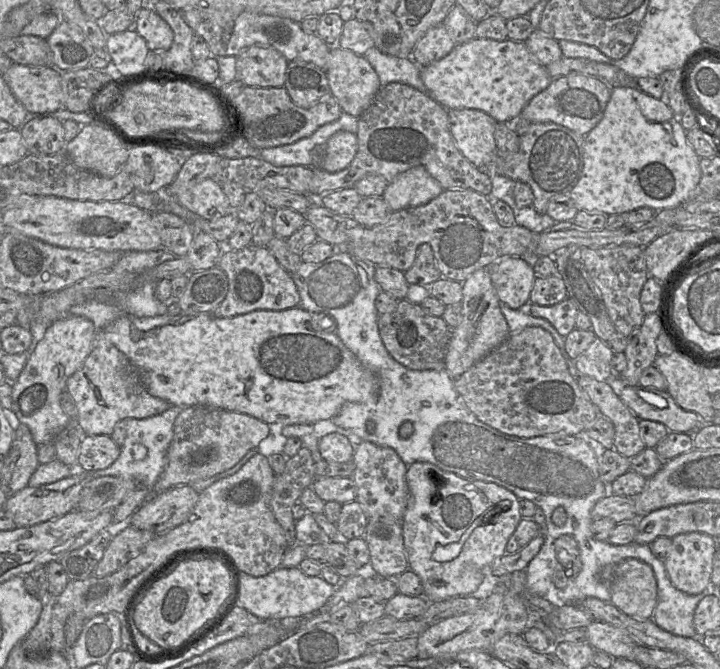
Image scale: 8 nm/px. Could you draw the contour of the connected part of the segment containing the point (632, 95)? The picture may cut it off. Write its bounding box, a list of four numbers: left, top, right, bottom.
[569,87,701,215]

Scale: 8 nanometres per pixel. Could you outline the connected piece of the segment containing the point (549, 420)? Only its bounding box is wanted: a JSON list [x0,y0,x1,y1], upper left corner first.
[454,326,600,438]

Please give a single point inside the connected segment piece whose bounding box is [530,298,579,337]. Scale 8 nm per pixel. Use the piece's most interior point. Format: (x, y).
(562, 316)

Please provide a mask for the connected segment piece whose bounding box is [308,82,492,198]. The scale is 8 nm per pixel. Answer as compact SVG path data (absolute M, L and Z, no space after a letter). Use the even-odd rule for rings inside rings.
M392 82L380 87L370 106L358 118L357 152L352 162L343 170L329 173L314 168L309 184L308 195L319 198L325 193L351 188L357 181L369 174L380 175L388 183L401 173L423 167L444 189L471 189L489 197L492 190L492 177L474 166L458 149L449 127L448 110L428 93L423 93L407 84Z

